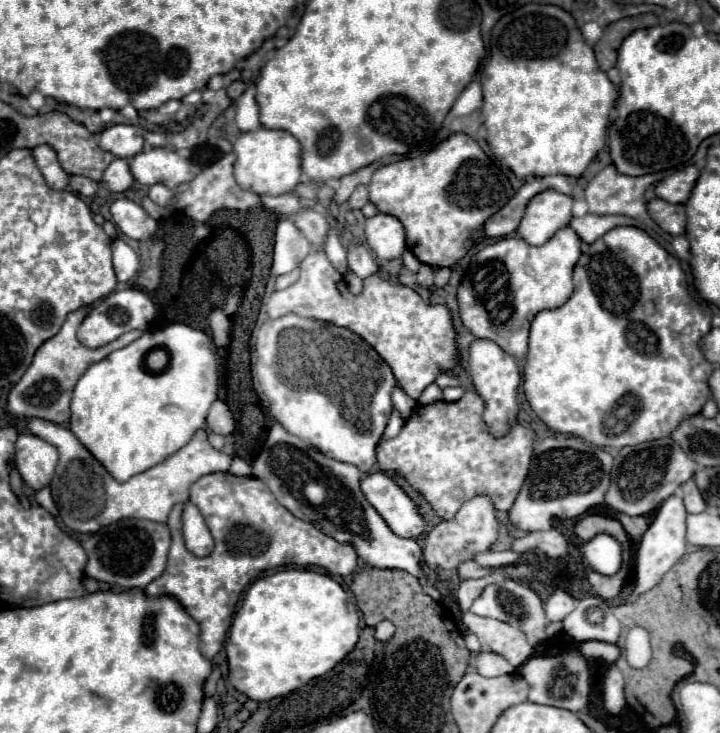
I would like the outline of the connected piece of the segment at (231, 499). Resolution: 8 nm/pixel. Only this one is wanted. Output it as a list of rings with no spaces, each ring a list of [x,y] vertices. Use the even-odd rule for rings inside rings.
[[[211,473],[191,485],[191,503],[201,509],[205,523],[215,537],[215,549],[211,555],[199,559],[185,549],[181,535],[181,511],[183,503],[177,503],[169,513],[171,549],[165,573],[147,585],[149,597],[169,595],[175,597],[187,615],[191,615],[199,627],[199,651],[203,657],[213,659],[227,637],[235,605],[245,587],[255,581],[263,571],[283,565],[315,565],[327,569],[331,575],[351,575],[357,569],[357,551],[351,543],[337,543],[329,535],[323,535],[315,525],[295,519],[269,491],[269,487],[255,477],[237,477],[231,473]]]

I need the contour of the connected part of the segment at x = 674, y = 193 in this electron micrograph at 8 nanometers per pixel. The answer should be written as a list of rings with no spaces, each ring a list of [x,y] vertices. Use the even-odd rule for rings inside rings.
[[[687,165],[675,171],[673,175],[665,177],[663,181],[659,181],[655,187],[655,195],[669,203],[685,203],[689,199],[689,193],[697,177],[699,177],[699,169],[695,165]]]

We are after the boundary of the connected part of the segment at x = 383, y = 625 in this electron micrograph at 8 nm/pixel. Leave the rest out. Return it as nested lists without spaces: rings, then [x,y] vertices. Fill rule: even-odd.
[[[381,621],[375,629],[377,629],[375,631],[375,639],[381,641],[381,643],[387,643],[393,637],[393,631],[395,631],[395,627],[389,621]]]

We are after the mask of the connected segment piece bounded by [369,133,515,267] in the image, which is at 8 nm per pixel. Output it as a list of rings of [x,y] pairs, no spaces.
[[[453,133],[445,141],[441,141],[435,149],[417,155],[407,157],[397,163],[391,163],[379,167],[373,173],[373,179],[369,183],[369,201],[387,215],[397,217],[407,235],[407,247],[409,251],[425,265],[441,265],[441,267],[453,267],[467,251],[467,239],[469,235],[479,229],[493,213],[497,213],[511,197],[513,189],[509,179],[501,173],[501,169],[483,153],[483,149],[465,133]]]

